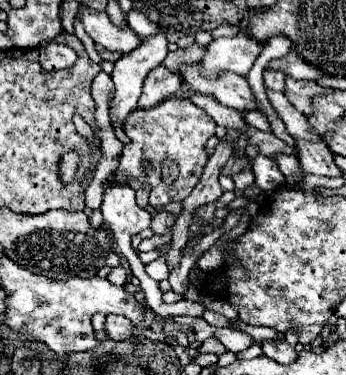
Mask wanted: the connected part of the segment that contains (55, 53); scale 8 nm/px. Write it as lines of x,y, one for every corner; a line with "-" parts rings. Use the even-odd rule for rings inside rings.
48,43
40,49
40,65
46,71
68,69
76,61
76,53
64,43

